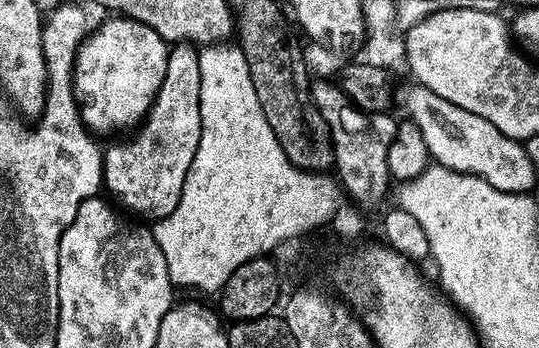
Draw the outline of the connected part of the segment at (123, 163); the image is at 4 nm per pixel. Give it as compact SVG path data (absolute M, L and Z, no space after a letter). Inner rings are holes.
M190 44L175 45L171 49L168 70L161 90L158 91L157 98L150 108L150 114L138 130L140 131L138 136L130 144L118 144L105 151L103 175L107 191L110 190L128 209L150 219L150 222L166 219L180 204L184 184L186 184L188 172L192 168L202 138L201 86L199 49Z

